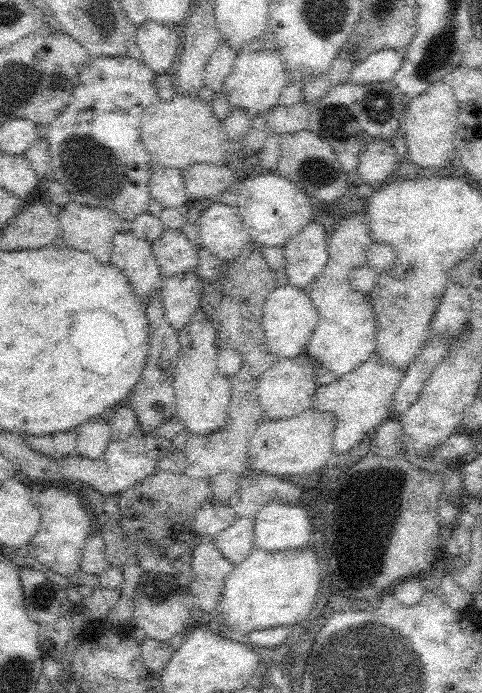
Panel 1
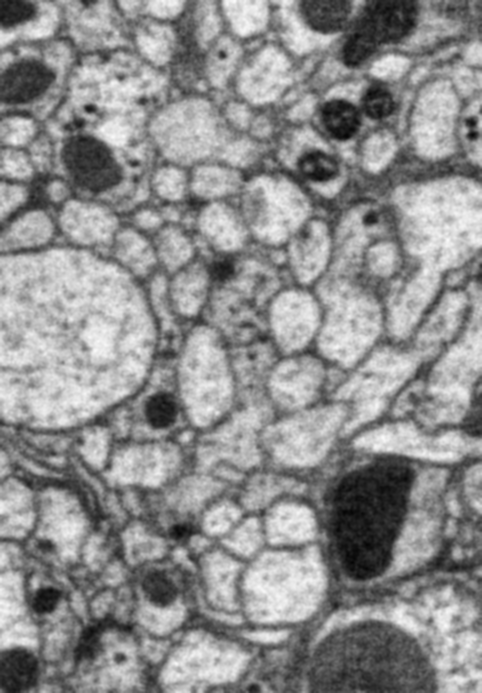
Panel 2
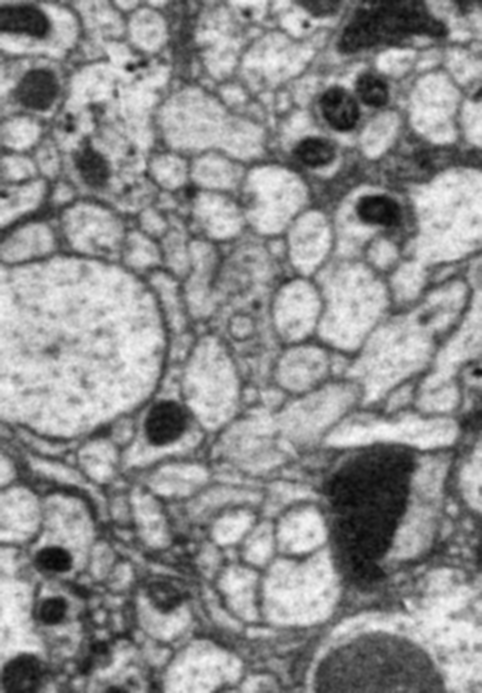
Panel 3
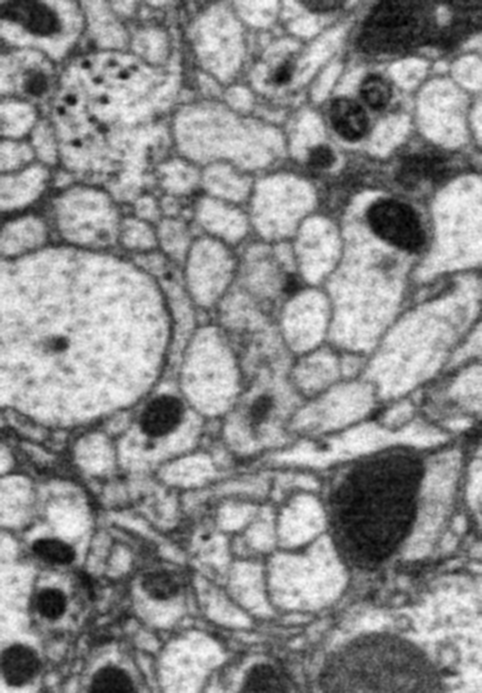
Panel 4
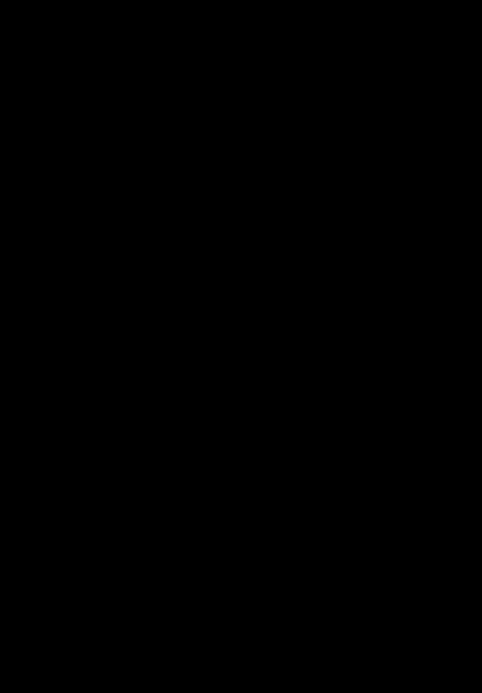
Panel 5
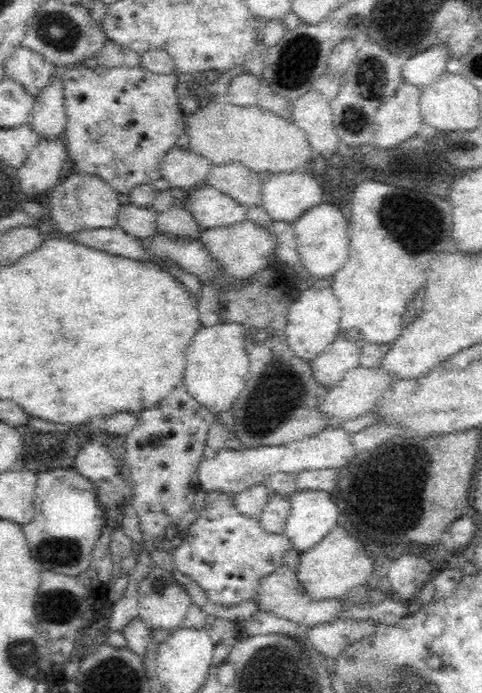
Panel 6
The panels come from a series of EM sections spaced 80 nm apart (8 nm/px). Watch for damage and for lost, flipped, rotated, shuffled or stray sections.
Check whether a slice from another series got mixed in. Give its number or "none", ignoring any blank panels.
none

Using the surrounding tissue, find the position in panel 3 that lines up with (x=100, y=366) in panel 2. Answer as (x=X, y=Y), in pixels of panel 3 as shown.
(x=104, y=375)

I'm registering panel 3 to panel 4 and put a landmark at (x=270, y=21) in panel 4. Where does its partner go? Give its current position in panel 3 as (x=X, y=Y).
(x=266, y=12)

